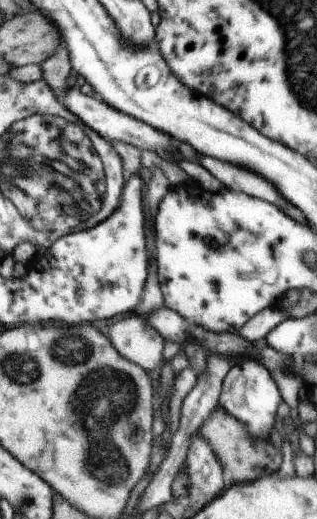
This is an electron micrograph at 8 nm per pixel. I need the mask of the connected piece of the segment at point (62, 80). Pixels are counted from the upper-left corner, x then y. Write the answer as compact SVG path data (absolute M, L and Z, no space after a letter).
M65 46L57 47L55 55L40 63L40 67L47 85L51 85L51 89L54 89L54 92L58 94L59 101L63 101L65 91L72 88L68 84L68 78L71 71L73 72L71 61L69 61L69 53L67 53Z

